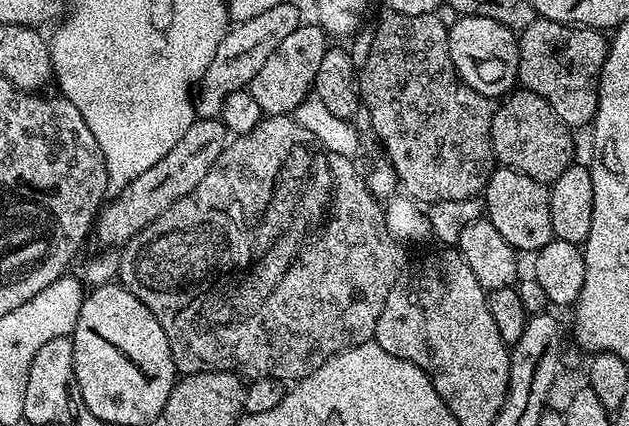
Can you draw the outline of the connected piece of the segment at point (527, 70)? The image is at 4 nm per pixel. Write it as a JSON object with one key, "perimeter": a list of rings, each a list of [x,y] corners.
{"perimeter":[[[536,19],[518,39],[518,84],[544,97],[567,126],[590,126],[599,106],[599,76],[607,58],[608,38],[598,29]]]}

